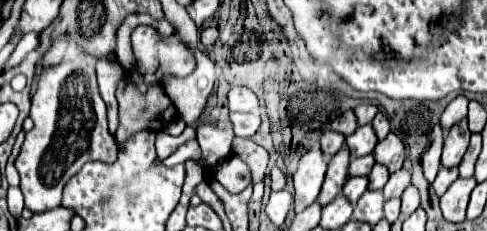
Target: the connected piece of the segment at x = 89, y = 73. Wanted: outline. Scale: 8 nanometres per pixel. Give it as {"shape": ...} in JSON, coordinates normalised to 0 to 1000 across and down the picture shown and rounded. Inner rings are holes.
{"shape":[[[133,268],[92,294],[80,329],[76,390],[64,442],[68,563],[51,580],[43,667],[35,684],[35,736],[43,762],[43,831],[51,848],[51,900],[64,918],[88,918],[125,883],[125,823],[150,753],[183,693],[236,701],[240,615],[220,563],[220,468],[199,381],[195,286],[162,303],[154,329],[150,294]],[[138,485],[170,485],[170,511],[138,528]]]}

